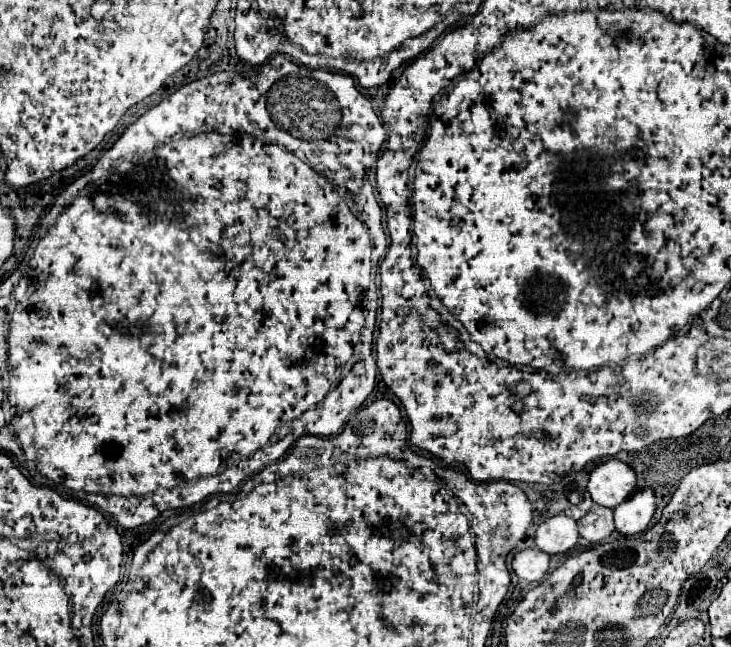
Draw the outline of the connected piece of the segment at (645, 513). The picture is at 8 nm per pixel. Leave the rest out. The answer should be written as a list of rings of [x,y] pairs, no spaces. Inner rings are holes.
[[[650,488],[634,492],[628,500],[614,508],[614,522],[616,530],[624,536],[638,536],[642,534],[656,510],[656,498]]]

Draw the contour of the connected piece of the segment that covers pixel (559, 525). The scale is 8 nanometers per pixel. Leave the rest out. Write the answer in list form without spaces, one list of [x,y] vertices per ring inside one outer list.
[[[558,514],[542,522],[534,534],[536,548],[548,554],[566,554],[578,542],[576,520],[566,514]]]

